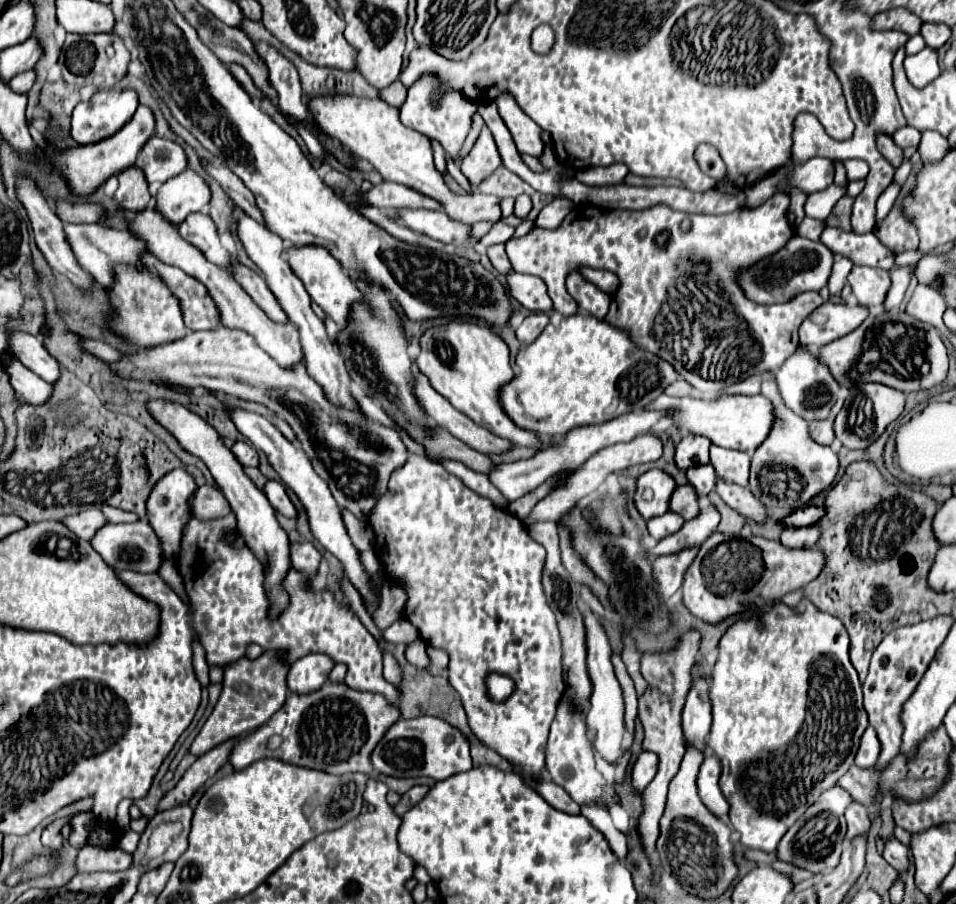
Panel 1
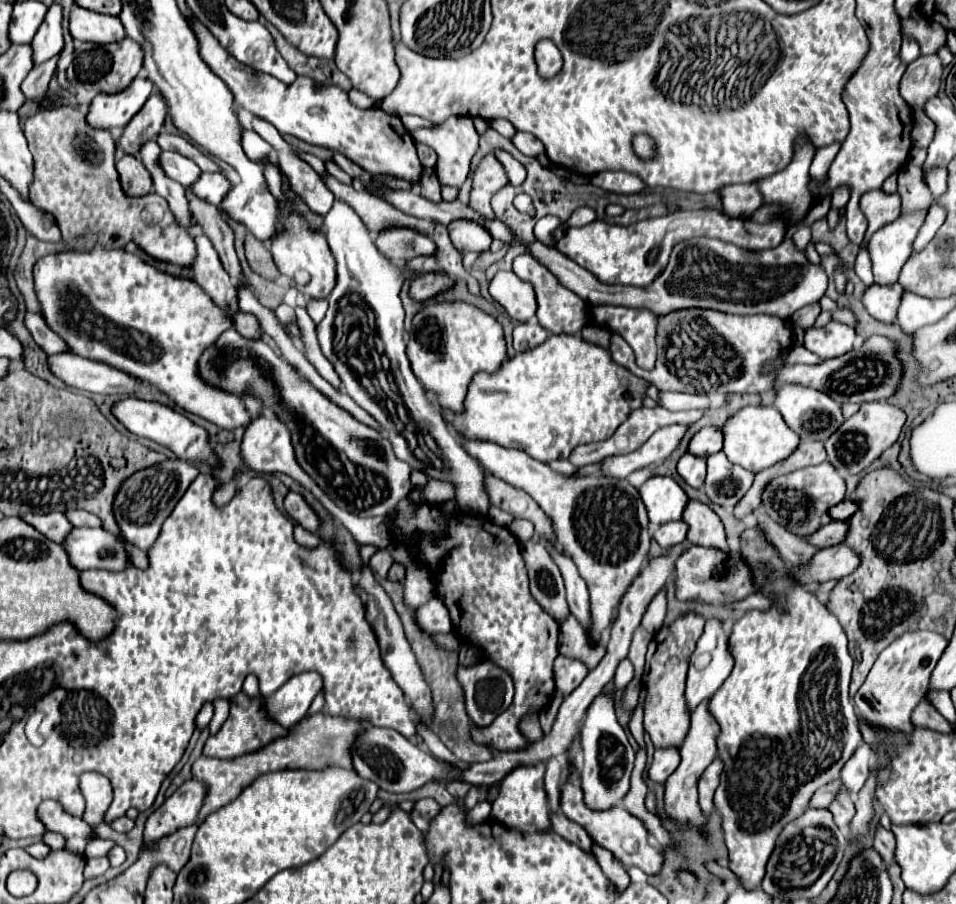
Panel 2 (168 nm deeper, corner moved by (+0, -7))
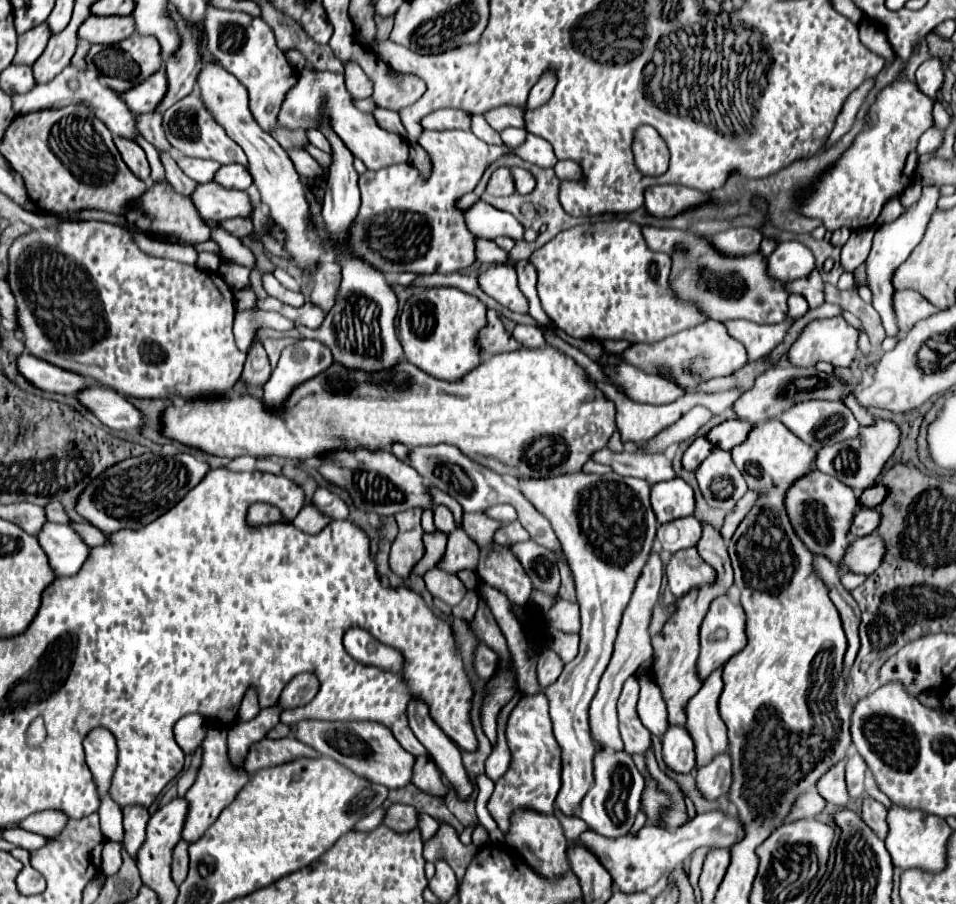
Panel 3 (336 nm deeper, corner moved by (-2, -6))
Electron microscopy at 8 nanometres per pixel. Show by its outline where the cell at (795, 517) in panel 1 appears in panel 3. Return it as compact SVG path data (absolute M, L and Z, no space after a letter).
M874 485L874 487L868 487L868 489L860 495L858 503L860 503L862 507L874 509L876 505L880 505L880 503L882 503L882 499L884 499L884 497L886 497L886 487L882 487L882 485Z

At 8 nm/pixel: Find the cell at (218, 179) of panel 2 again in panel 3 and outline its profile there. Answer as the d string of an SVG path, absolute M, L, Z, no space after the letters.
M234 163L234 165L222 165L216 175L214 175L214 181L218 185L222 185L224 189L248 189L252 185L252 177L248 173L246 167Z

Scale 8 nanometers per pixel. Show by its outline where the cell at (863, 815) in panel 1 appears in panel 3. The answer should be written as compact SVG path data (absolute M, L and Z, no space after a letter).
M844 761L834 765L822 781L818 781L818 793L824 795L824 799L836 807L846 807L850 803L850 795L846 789L846 777L844 777Z

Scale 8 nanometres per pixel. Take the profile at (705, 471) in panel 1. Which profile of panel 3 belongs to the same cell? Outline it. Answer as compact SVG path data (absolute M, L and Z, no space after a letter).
M698 437L692 441L692 445L686 449L684 457L682 457L682 467L686 471L696 471L698 465L710 455L714 447L710 445L710 441L706 441L706 437Z

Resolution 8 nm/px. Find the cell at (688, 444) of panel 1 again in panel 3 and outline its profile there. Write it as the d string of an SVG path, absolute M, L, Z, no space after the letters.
M732 419L732 421L724 421L716 427L712 427L706 433L706 439L724 451L730 451L734 445L740 445L746 439L748 429L752 429L748 423L742 423L740 419Z

